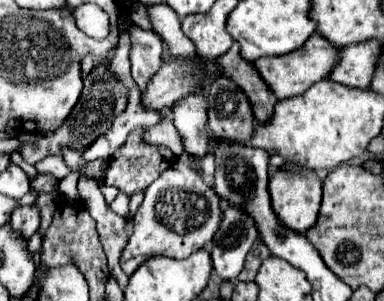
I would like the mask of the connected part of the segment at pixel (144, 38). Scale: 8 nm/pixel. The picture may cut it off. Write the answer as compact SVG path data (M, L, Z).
M138 26L132 28L130 38L132 38L132 50L130 50L132 78L140 86L140 92L146 92L148 84L152 82L152 76L164 64L164 58L162 58L164 46L156 34L146 32Z

